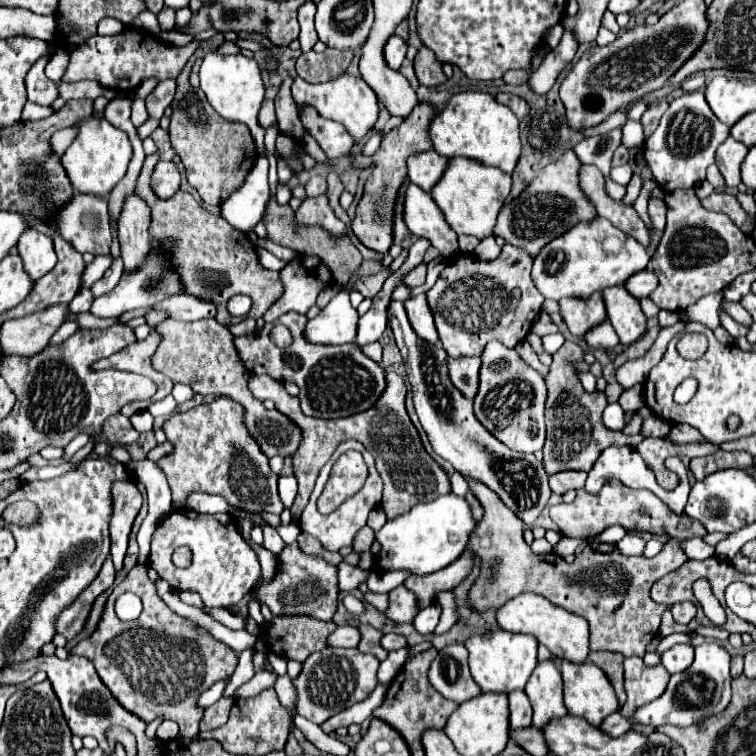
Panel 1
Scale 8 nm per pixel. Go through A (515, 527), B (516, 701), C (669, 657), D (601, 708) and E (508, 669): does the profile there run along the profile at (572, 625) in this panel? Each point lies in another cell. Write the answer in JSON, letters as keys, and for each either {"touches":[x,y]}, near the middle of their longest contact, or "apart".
{"A":{"touches":[555,606]},"B":"apart","C":"apart","D":{"touches":[571,661]},"E":{"touches":[520,633]}}

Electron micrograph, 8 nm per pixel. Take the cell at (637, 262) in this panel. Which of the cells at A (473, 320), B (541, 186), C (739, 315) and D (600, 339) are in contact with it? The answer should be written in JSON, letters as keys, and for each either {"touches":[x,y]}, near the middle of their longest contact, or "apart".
{"A":{"touches":[537,289]},"B":{"touches":[563,232]},"C":"apart","D":"apart"}

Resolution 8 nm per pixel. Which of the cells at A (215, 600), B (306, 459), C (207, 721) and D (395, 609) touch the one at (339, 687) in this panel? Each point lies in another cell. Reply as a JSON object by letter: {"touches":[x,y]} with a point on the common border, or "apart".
{"A":"apart","B":"apart","C":"apart","D":"apart"}

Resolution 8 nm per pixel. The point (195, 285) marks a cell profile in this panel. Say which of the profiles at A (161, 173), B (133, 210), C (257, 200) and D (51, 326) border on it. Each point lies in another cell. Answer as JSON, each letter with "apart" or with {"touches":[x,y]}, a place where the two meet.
{"A":{"touches":[153,191]},"B":{"touches":[150,216]},"C":{"touches":[230,224]},"D":"apart"}

